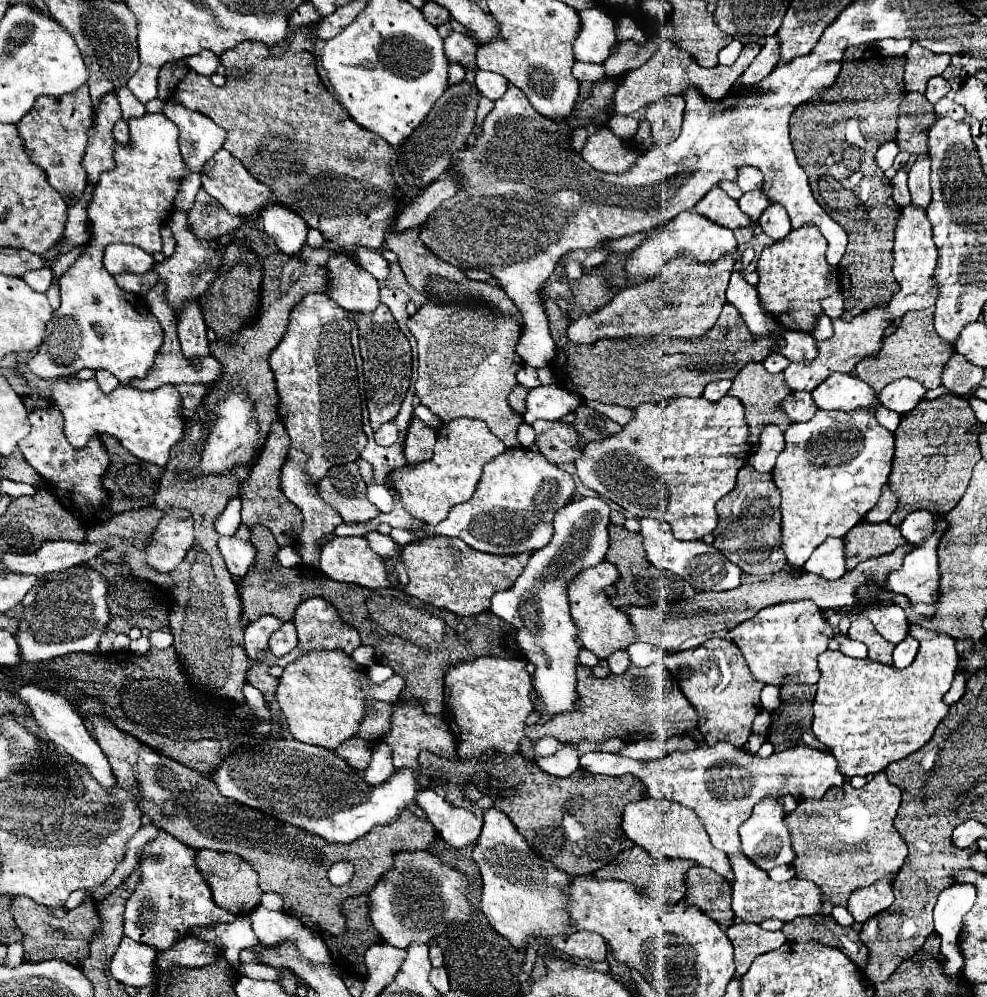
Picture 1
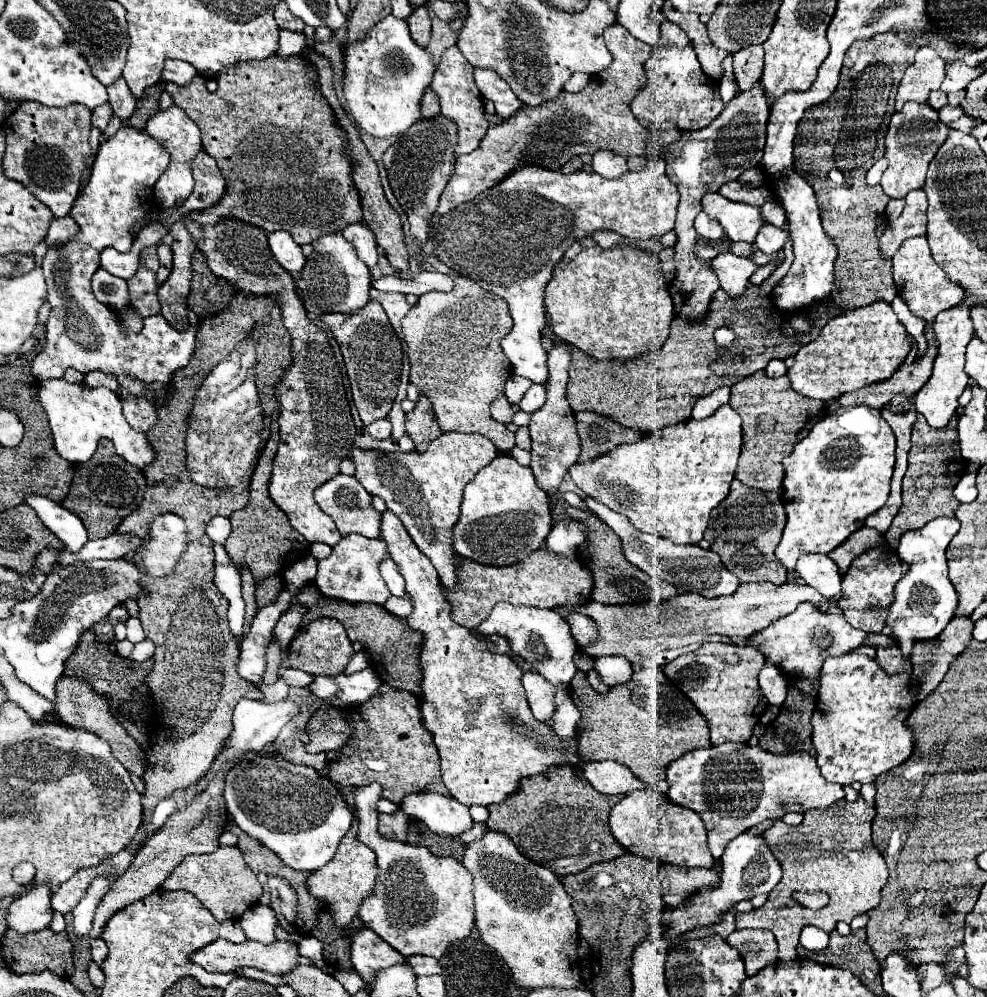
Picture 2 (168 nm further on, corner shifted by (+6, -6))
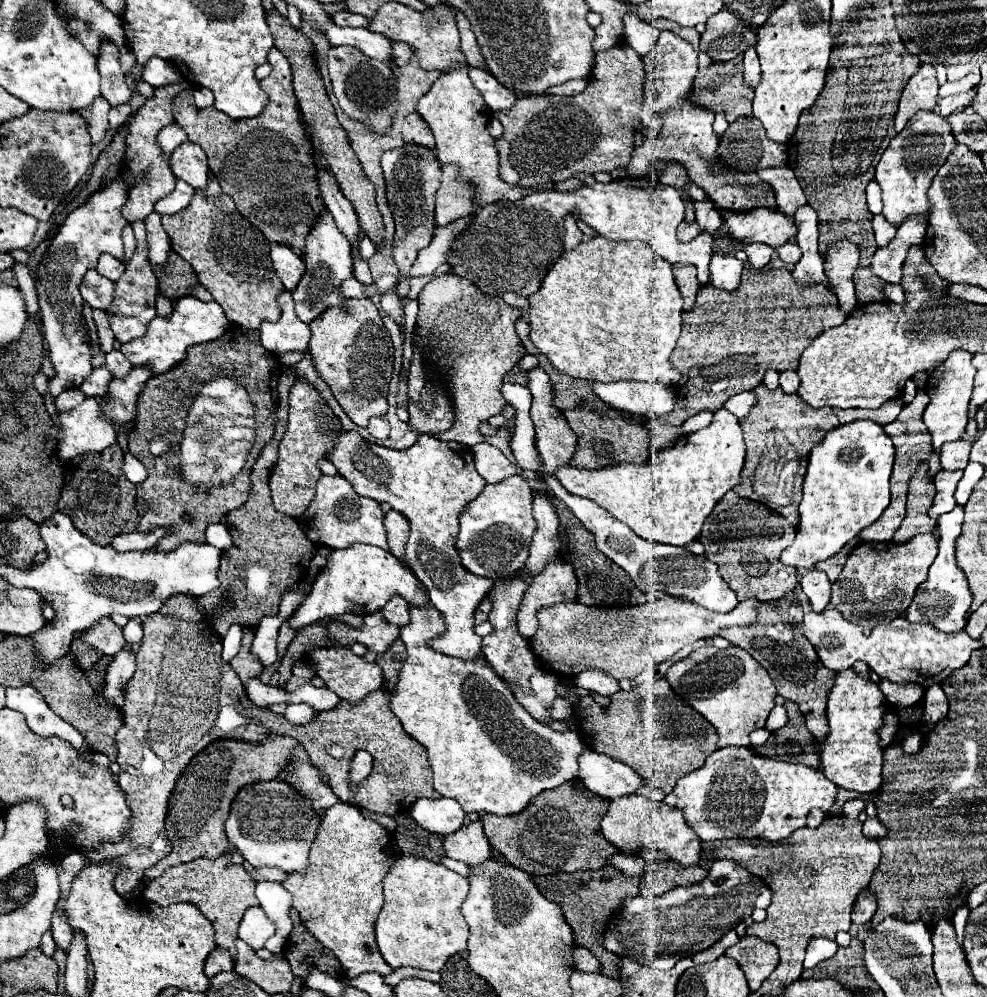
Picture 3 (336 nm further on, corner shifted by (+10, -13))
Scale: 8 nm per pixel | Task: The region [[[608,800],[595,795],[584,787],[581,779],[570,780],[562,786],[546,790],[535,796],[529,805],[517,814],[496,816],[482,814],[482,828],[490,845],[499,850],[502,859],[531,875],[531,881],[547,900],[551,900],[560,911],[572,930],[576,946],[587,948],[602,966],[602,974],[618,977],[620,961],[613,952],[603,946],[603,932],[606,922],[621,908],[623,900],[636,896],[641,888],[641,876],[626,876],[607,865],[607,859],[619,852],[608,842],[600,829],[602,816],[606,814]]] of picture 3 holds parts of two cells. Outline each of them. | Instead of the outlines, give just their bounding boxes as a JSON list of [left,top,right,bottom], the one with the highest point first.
[[480,779,619,876],[531,866,641,977]]

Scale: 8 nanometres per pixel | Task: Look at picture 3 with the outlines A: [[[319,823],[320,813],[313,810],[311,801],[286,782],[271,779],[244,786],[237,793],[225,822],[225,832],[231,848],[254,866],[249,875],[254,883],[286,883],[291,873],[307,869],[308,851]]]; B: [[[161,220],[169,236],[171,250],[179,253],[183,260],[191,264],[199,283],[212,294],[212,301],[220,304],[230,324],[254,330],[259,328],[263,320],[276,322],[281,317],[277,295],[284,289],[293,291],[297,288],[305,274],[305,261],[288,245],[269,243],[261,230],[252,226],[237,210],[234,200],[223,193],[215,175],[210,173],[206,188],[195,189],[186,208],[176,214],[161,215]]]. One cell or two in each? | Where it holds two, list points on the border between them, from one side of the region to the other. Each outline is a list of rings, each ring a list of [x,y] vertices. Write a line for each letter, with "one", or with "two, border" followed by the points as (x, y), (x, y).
A: two, border (254, 867), (260, 865), (275, 866), (289, 874)
B: two, border (271, 244), (269, 256), (272, 268), (284, 288)

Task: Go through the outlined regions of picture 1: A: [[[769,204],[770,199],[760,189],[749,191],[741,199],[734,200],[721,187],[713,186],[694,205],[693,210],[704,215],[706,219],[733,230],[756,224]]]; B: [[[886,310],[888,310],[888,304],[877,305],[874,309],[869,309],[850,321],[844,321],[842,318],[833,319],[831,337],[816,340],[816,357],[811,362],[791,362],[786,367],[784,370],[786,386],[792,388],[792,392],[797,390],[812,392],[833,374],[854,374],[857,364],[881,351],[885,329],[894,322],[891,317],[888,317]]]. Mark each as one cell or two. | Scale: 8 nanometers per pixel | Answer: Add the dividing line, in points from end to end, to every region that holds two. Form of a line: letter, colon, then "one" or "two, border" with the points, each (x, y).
A: two, border (738, 200), (738, 207), (754, 223)
B: one

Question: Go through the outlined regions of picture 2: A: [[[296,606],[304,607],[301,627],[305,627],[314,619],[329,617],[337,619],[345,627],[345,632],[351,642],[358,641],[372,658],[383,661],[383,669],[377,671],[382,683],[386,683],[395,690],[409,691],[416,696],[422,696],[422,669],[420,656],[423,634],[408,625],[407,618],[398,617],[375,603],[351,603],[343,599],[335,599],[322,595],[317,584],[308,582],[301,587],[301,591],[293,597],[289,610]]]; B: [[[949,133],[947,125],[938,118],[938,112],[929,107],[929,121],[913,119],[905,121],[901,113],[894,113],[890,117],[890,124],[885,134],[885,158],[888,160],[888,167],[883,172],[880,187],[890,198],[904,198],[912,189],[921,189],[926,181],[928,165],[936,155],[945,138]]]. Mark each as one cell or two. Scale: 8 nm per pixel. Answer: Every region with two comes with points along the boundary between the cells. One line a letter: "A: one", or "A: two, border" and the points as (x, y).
A: one
B: one

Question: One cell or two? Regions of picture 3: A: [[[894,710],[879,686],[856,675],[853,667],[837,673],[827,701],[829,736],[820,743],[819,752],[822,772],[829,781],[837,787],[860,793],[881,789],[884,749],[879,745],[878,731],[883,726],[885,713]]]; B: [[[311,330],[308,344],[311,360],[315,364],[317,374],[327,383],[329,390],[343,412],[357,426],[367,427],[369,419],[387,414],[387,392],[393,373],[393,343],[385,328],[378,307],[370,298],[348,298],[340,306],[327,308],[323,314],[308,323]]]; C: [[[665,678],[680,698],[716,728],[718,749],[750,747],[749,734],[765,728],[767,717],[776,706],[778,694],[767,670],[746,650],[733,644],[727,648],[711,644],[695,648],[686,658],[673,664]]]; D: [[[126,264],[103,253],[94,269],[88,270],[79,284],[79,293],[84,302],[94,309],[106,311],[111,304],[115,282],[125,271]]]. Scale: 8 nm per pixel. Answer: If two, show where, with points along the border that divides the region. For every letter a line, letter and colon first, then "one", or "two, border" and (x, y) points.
A: one
B: one
C: one
D: two, border (94, 269), (104, 275), (113, 283)

